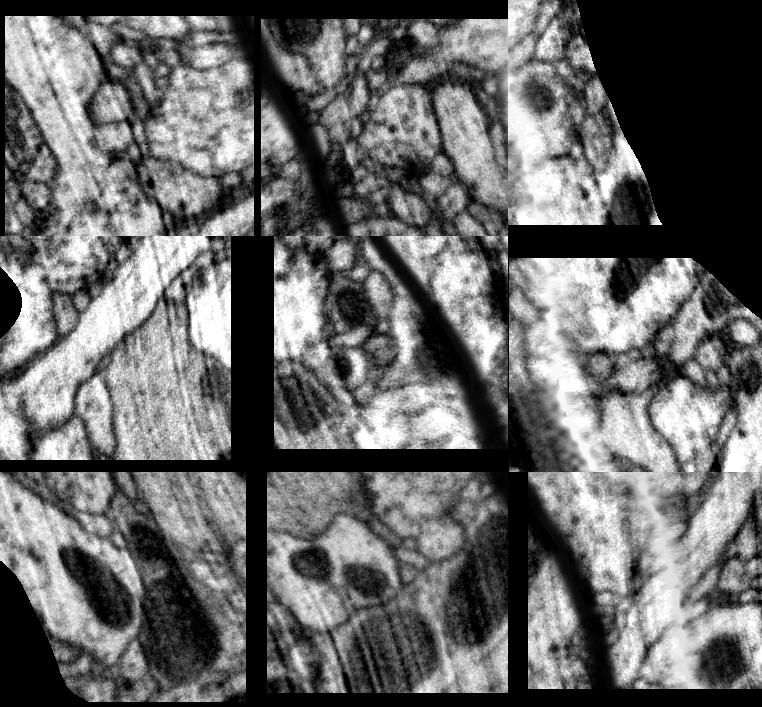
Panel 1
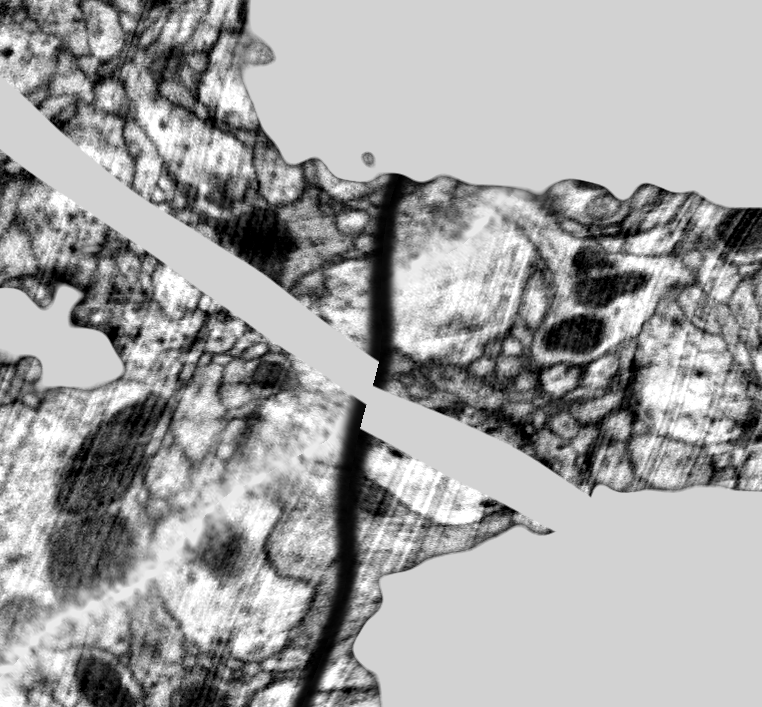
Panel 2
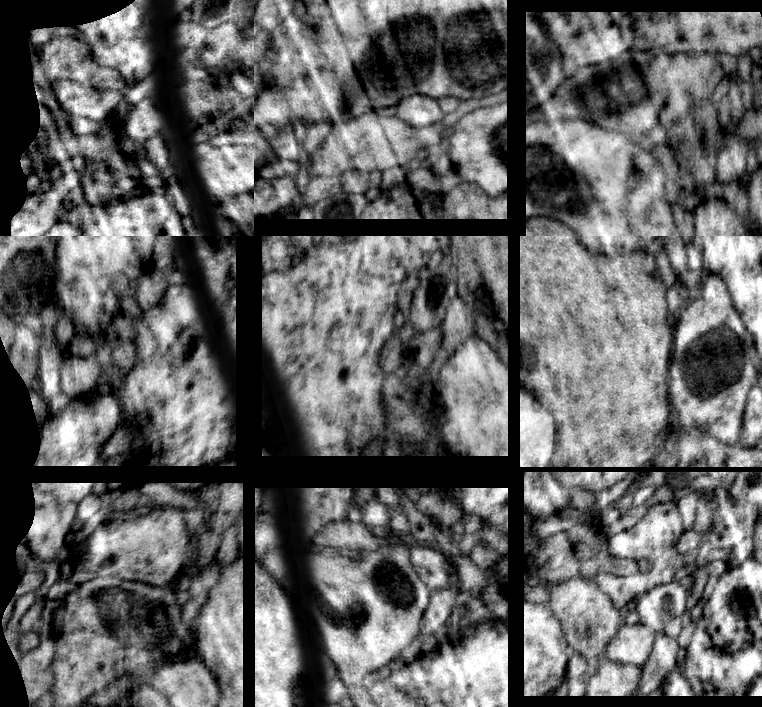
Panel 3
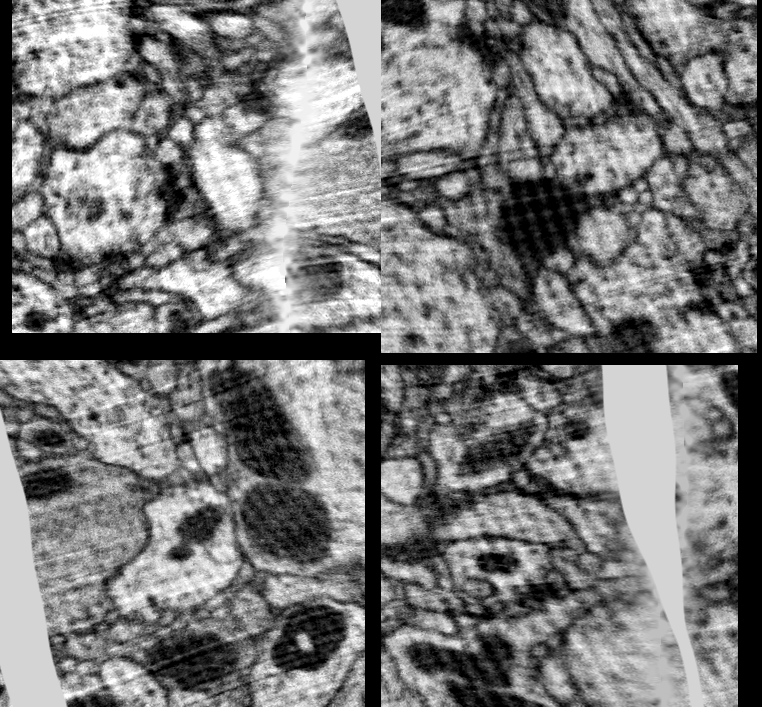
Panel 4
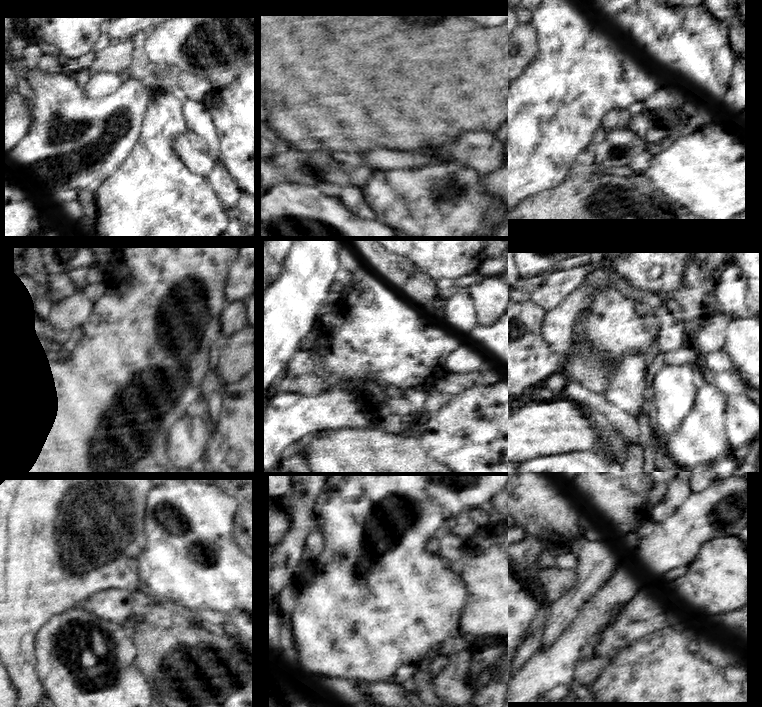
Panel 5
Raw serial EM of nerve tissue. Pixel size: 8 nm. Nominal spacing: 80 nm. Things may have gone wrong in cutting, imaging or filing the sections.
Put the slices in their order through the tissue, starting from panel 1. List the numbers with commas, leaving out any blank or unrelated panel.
1, 5, 4, 2, 3

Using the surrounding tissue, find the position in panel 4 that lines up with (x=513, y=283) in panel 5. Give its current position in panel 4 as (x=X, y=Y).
(x=577, y=388)

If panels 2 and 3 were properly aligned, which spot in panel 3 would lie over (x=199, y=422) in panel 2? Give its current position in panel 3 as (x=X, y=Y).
(x=376, y=145)

